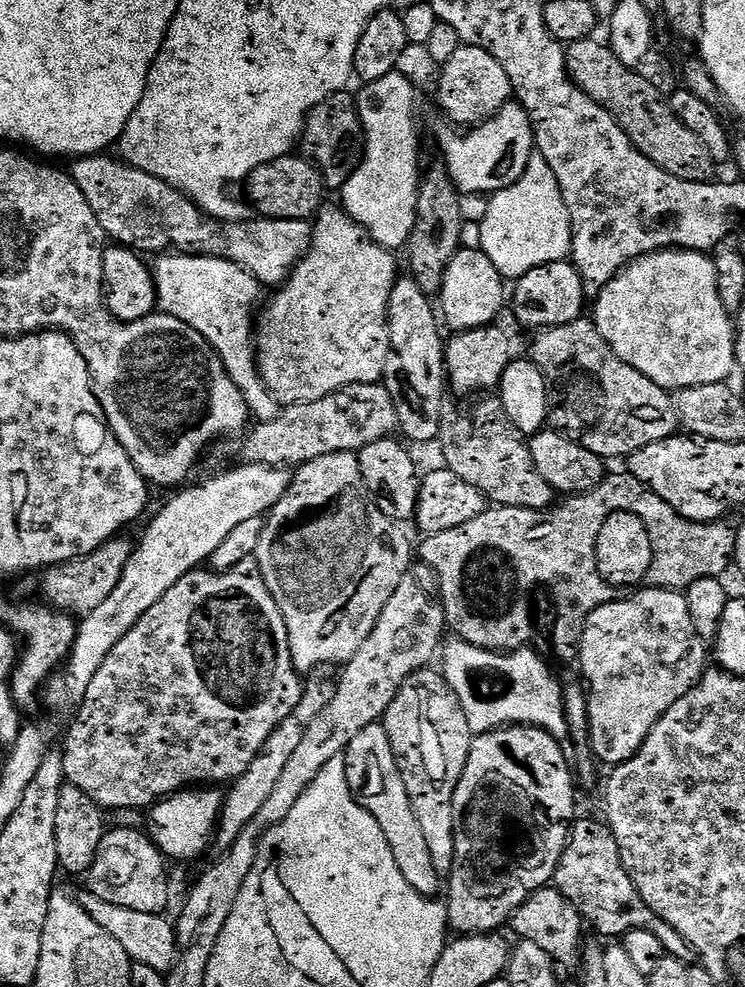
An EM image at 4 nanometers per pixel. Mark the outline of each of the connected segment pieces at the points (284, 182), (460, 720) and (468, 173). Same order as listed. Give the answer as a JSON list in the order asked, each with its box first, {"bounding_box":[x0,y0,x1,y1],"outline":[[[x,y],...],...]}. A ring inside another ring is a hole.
[{"bounding_box":[246,154,326,221],"outline":[[[289,154],[279,156],[248,175],[246,200],[261,217],[269,220],[307,220],[311,221],[325,203],[326,189],[319,168],[303,155]]]},{"bounding_box":[382,667,474,878],"outline":[[[431,667],[422,668],[410,678],[406,678],[394,702],[390,702],[382,723],[390,738],[390,746],[394,750],[394,758],[402,774],[402,782],[406,782],[410,806],[414,806],[414,814],[422,826],[422,835],[426,838],[430,858],[434,858],[434,870],[438,870],[441,878],[446,878],[454,866],[454,790],[458,786],[458,778],[462,778],[462,770],[466,766],[466,758],[470,754],[474,737],[466,722],[462,702],[443,675],[439,671],[432,671]]]},{"bounding_box":[440,102,534,196],"outline":[[[509,102],[505,104],[501,112],[496,113],[482,124],[469,127],[465,132],[468,132],[465,136],[459,136],[456,132],[448,132],[440,140],[440,152],[444,155],[442,163],[461,193],[473,192],[474,195],[480,196],[483,192],[485,194],[501,192],[503,188],[509,188],[514,182],[518,182],[518,178],[522,178],[522,174],[534,154],[532,123],[527,110],[522,105]]]}]

